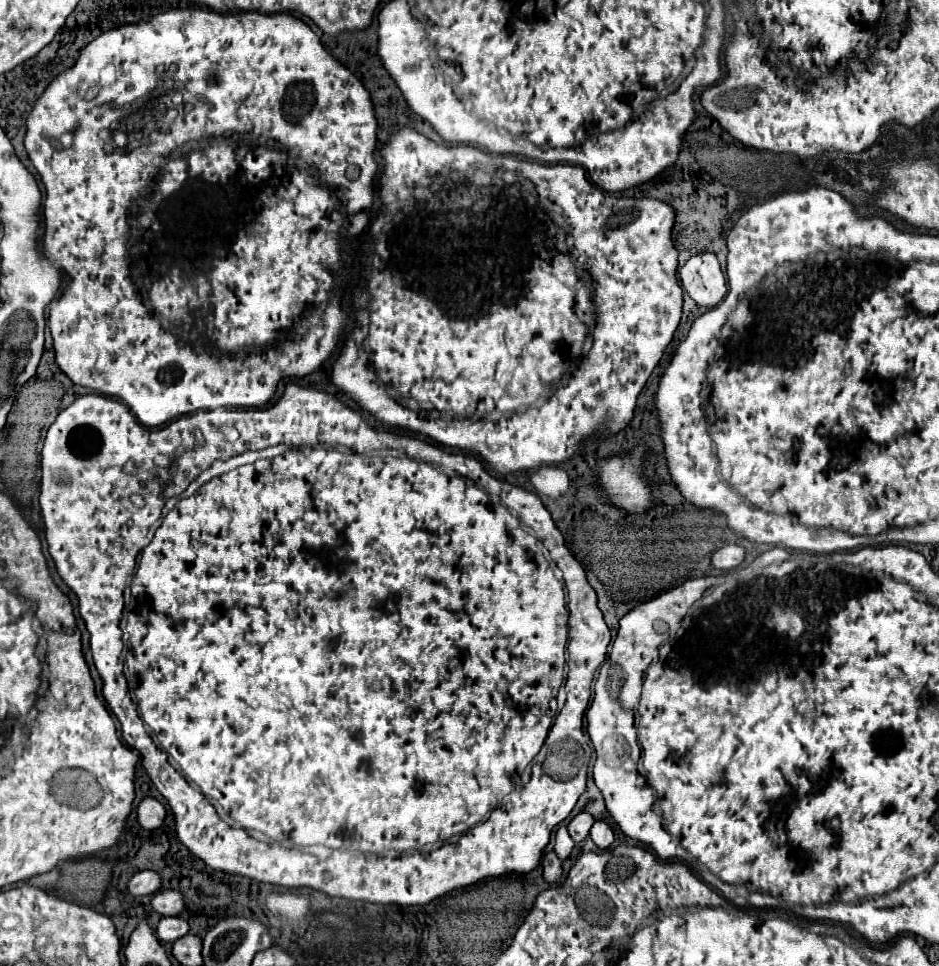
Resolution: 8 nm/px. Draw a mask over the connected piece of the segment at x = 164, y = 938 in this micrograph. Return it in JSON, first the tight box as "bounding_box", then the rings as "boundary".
{"bounding_box":[157,916,189,942],"boundary":[[[179,916],[161,918],[161,922],[157,924],[157,938],[161,942],[175,942],[181,936],[185,936],[187,932],[189,932],[189,924],[183,918],[179,918]]]}

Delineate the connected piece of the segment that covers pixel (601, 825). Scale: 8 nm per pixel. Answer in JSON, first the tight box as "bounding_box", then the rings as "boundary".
{"bounding_box":[589,820,615,850],"boundary":[[[597,820],[597,822],[593,824],[593,828],[591,828],[591,834],[589,834],[589,836],[591,836],[591,838],[593,838],[593,842],[597,844],[597,848],[601,848],[601,850],[609,848],[609,846],[613,844],[613,840],[615,840],[613,830],[611,830],[605,822],[601,822],[601,820]]]}

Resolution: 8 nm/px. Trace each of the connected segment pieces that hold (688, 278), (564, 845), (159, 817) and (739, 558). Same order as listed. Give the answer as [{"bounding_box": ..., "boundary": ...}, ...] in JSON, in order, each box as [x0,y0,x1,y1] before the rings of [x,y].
[{"bounding_box":[679,254,727,306],"boundary":[[[697,254],[679,272],[681,284],[699,306],[715,306],[727,292],[725,276],[715,254]]]},{"bounding_box":[555,826,575,860],"boundary":[[[561,826],[561,828],[557,830],[557,834],[555,834],[555,854],[557,854],[561,860],[565,860],[565,858],[571,854],[573,844],[575,844],[575,842],[573,842],[571,836],[567,834],[567,828]]]},{"bounding_box":[139,798,165,830],"boundary":[[[145,798],[139,804],[139,824],[145,830],[157,830],[163,822],[165,822],[165,808],[161,802],[157,802],[155,798]]]},{"bounding_box":[713,544,745,570],"boundary":[[[727,544],[727,546],[723,546],[721,550],[717,550],[713,554],[713,566],[729,570],[729,568],[739,566],[743,562],[743,558],[745,558],[745,548],[743,546]]]}]

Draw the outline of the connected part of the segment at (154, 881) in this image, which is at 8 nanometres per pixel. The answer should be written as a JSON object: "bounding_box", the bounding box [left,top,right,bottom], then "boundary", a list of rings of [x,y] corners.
{"bounding_box":[129,870,161,896],"boundary":[[[143,870],[143,872],[137,872],[131,882],[129,882],[129,892],[133,896],[143,896],[143,894],[155,894],[159,888],[161,888],[161,874],[159,872],[153,872],[153,870]]]}

